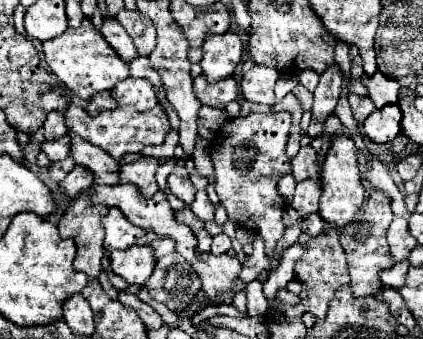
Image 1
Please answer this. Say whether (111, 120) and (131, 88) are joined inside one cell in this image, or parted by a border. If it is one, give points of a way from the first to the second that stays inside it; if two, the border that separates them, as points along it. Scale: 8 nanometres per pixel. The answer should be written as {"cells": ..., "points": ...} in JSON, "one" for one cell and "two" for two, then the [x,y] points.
{"cells":"two","points":[[118,106],[133,106],[136,111],[139,111],[139,114],[144,114],[146,111],[151,111],[154,107],[157,107],[157,105]]}

